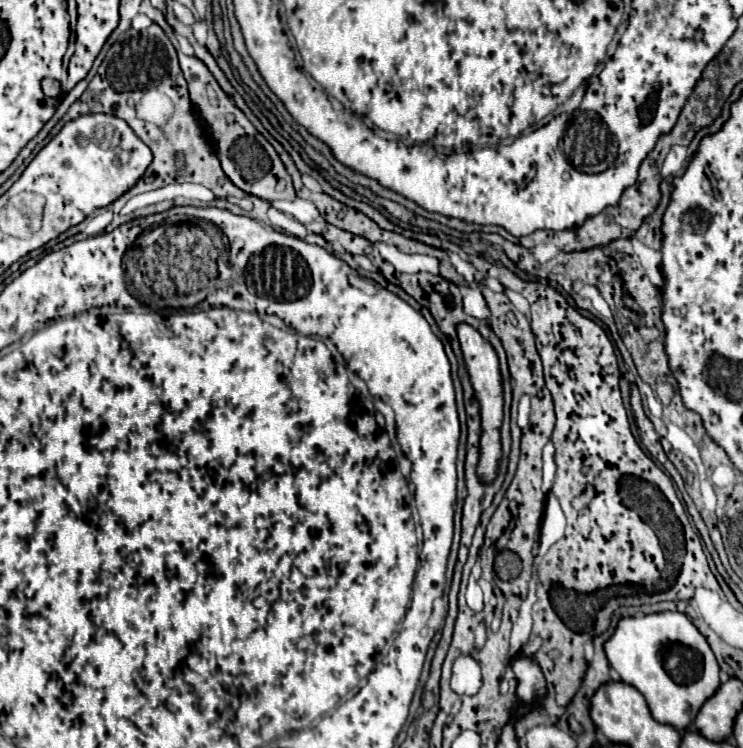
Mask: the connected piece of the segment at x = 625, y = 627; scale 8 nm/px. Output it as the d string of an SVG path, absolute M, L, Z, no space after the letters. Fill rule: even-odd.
M660 612L650 616L624 618L620 620L616 632L604 648L608 652L610 666L620 674L622 682L634 686L646 698L654 720L658 720L660 724L674 726L678 732L680 728L692 726L696 712L700 712L704 700L712 698L716 694L716 688L720 688L720 668L716 664L716 658L712 656L712 650L708 648L704 636L682 612Z

